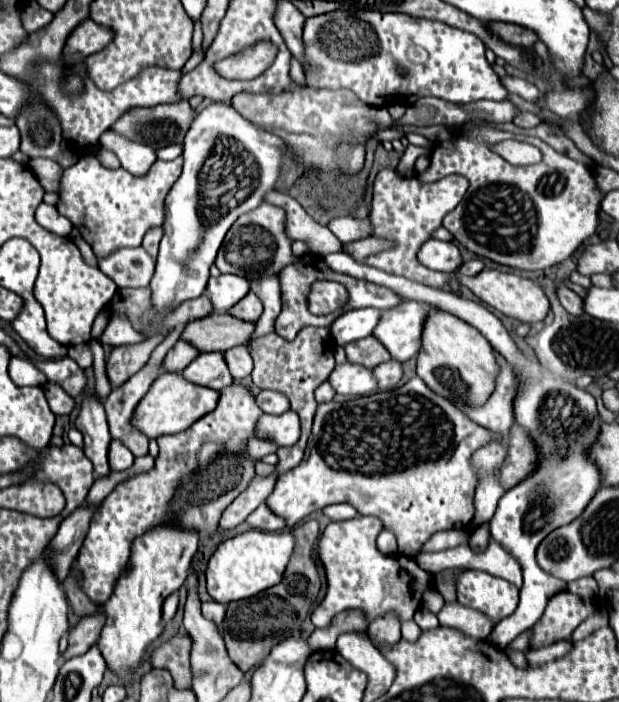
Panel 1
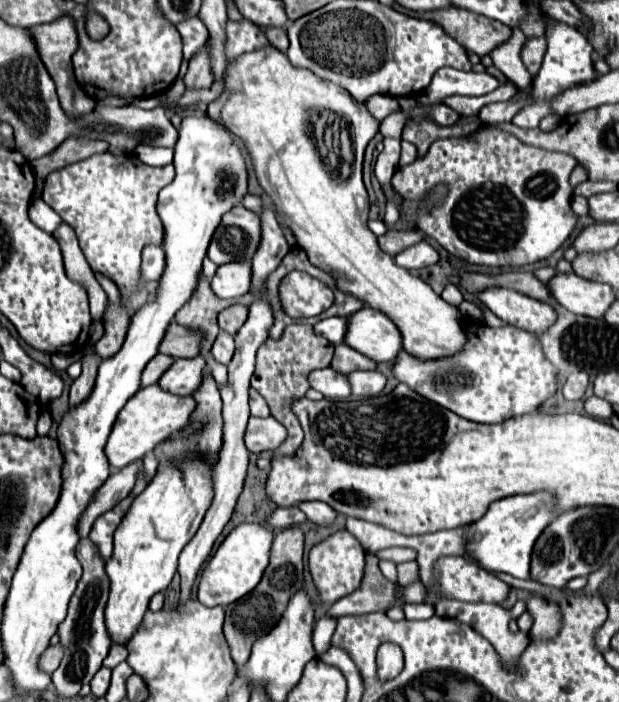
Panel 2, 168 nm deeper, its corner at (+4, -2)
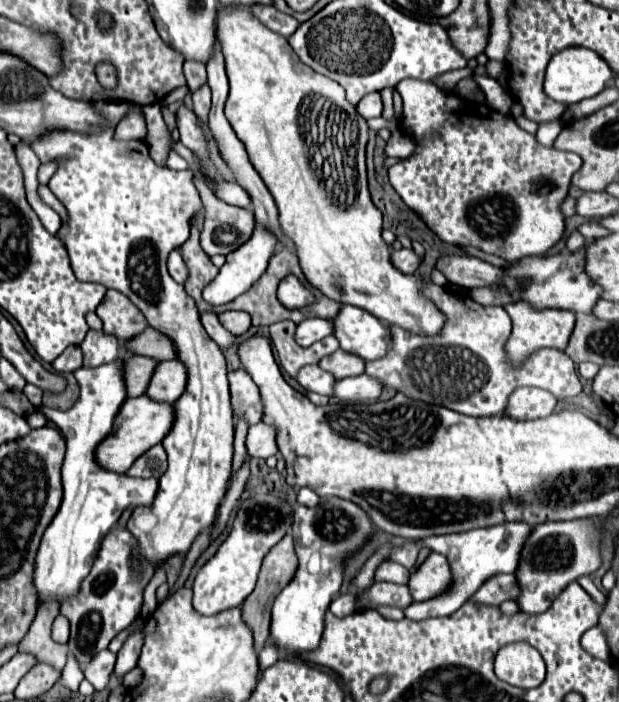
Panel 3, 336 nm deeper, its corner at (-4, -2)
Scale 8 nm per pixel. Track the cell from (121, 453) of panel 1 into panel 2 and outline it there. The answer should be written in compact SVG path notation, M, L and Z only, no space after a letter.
M158 384L140 388L122 408L118 414L118 420L114 422L114 428L106 442L106 458L114 470L122 470L126 464L144 458L148 452L152 452L162 440L168 436L180 432L188 426L192 412L196 408L196 400L192 396L176 396L166 390L162 390Z

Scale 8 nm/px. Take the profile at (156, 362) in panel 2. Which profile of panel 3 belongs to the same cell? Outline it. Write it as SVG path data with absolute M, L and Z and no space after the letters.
M134 356L134 360L126 360L126 396L132 398L146 392L156 364L156 360L144 356Z

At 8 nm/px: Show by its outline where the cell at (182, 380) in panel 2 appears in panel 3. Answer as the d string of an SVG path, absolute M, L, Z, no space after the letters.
M180 360L158 362L154 368L154 376L150 378L150 388L146 388L146 396L160 402L174 402L182 396L186 388L186 368Z

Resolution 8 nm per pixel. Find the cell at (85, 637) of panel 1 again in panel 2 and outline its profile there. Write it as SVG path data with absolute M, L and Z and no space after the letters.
M62 644L50 646L50 648L42 654L42 658L40 658L40 668L42 668L44 672L52 674L52 672L58 668L62 656L64 656L64 648L62 648Z

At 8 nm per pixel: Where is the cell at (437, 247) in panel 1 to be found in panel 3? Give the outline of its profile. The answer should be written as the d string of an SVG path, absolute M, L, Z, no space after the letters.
M406 248L392 250L390 258L392 258L394 268L402 270L404 274L414 274L416 268L418 268L418 264L420 264L420 258L414 254L414 250L406 250Z

